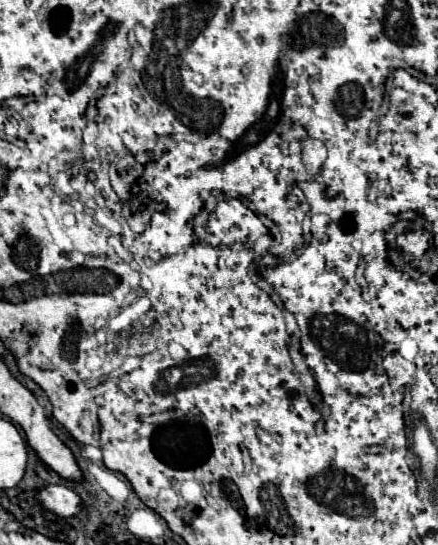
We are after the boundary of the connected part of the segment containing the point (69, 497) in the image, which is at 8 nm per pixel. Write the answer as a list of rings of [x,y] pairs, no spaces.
[[[47,485],[37,491],[37,501],[57,517],[75,517],[81,510],[79,495],[63,485]]]

